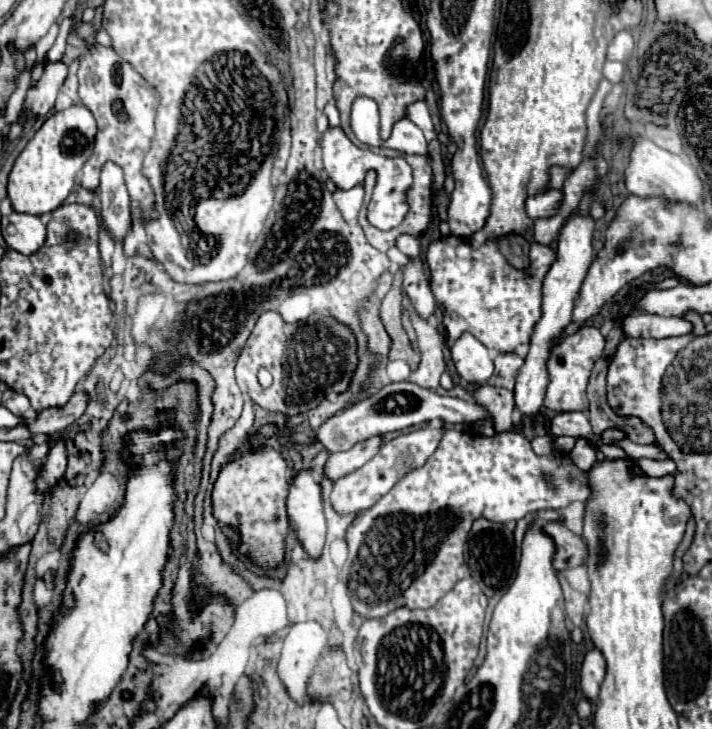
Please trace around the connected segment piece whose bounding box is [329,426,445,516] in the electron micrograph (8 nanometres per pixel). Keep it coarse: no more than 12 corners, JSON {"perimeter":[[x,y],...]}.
{"perimeter":[[443,426],[381,446],[329,496],[339,516],[371,508],[435,452]]}

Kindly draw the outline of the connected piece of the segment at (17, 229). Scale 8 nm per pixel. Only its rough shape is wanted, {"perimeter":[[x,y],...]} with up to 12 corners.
{"perimeter":[[11,212],[1,228],[7,246],[35,254],[47,240],[41,216]]}

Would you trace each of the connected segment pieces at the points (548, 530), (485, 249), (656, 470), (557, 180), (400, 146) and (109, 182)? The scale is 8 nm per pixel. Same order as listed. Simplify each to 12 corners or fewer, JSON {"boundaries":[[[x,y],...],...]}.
{"boundaries":[[[562,521],[547,522],[555,570],[585,562],[585,542]],[[457,236],[425,252],[451,346],[463,332],[497,352],[527,344],[555,252],[531,266]],[[640,458],[637,463],[651,477],[674,474],[669,460]],[[551,168],[551,188],[561,190],[569,172]],[[409,118],[393,124],[383,146],[427,154],[427,140]],[[105,164],[97,196],[101,222],[115,242],[131,228],[123,172]]]}

